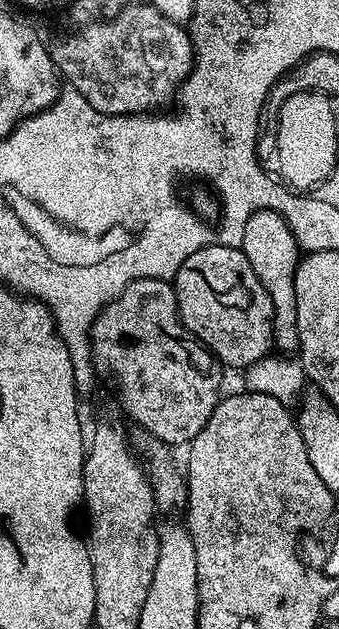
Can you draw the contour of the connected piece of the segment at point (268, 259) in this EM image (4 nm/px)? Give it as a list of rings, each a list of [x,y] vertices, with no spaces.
[[[258,210],[250,215],[244,227],[244,241],[240,248],[248,258],[252,271],[267,289],[273,303],[273,346],[284,355],[299,352],[299,325],[296,317],[295,272],[302,256],[301,247],[284,221],[274,210]]]

